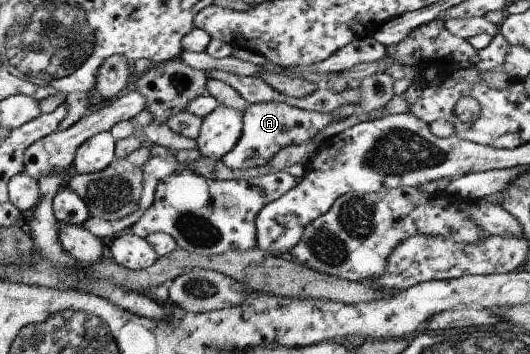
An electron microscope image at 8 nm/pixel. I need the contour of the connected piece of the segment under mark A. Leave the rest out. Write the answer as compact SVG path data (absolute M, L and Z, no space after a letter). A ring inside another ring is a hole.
M264 102L248 104L242 116L242 136L236 146L221 159L232 170L248 170L268 165L272 157L285 146L309 143L312 138L332 122L343 120L352 116L356 104L348 104L342 108L336 108L332 114L309 111L306 109L290 106L286 103Z

